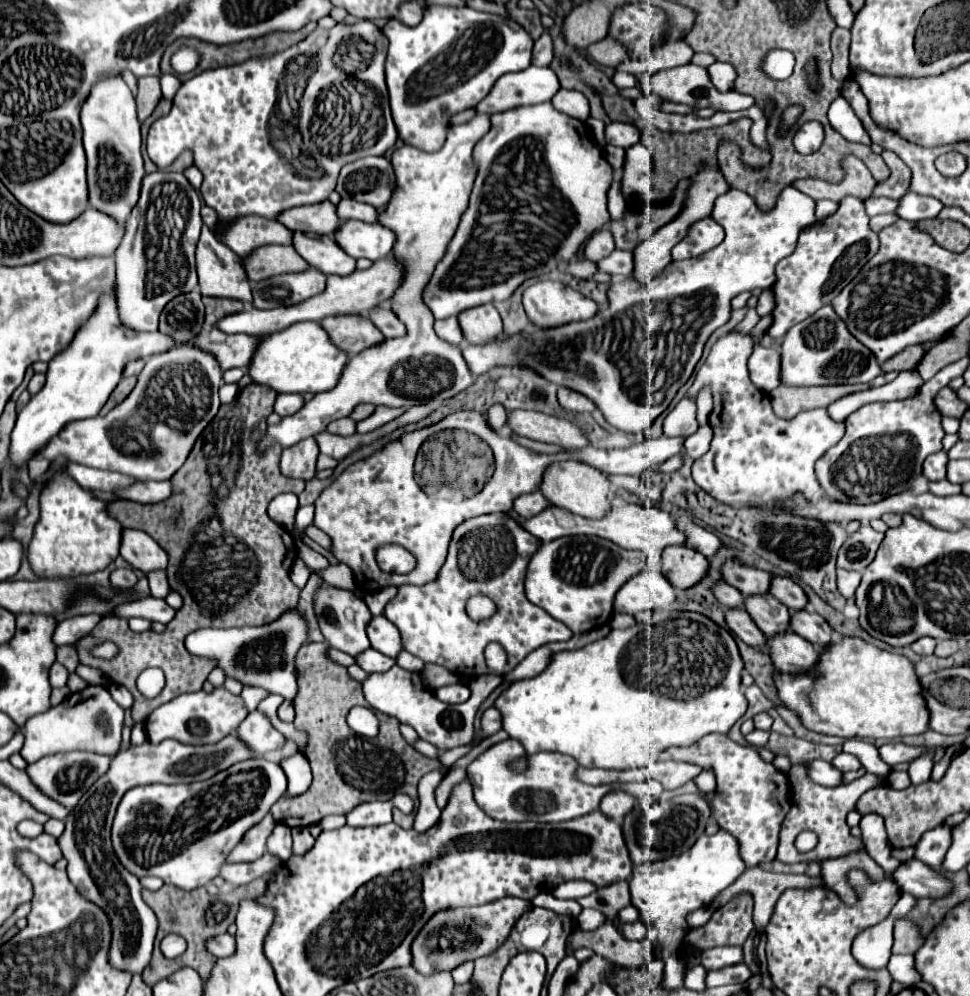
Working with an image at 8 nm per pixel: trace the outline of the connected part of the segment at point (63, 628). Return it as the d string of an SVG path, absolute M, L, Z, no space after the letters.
M77 615L77 617L65 619L55 627L53 643L55 645L71 645L71 643L79 641L81 637L89 635L89 631L93 631L93 627L99 621L101 621L101 615Z

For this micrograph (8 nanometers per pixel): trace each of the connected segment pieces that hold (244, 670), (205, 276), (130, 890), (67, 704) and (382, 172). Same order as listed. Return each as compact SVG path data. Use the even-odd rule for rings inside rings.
M285 611L281 619L261 627L233 627L233 629L197 629L187 635L185 647L195 657L215 661L215 667L225 671L227 679L237 679L243 685L261 687L271 695L281 695L291 701L297 693L295 683L295 655L307 643L309 625L297 611Z
M205 225L201 229L201 239L197 243L197 273L199 273L201 295L253 303L251 285L249 285L249 279L245 275L245 267L243 267L241 257L237 257L227 245L219 243L217 237L213 235L213 231L209 227L205 227Z
M235 733L227 735L219 743L201 747L185 745L175 739L165 739L157 745L145 741L143 745L119 751L111 759L109 771L95 781L95 785L85 793L85 797L81 797L79 805L71 811L71 815L65 821L65 831L57 841L63 851L63 857L69 861L67 873L71 883L77 887L81 895L85 895L85 899L89 899L93 905L101 907L105 915L109 915L113 935L107 957L111 967L117 967L119 971L127 971L131 975L143 971L151 961L153 941L158 929L155 913L141 899L139 879L133 873L125 871L125 867L121 867L121 861L117 859L111 845L111 825L121 797L125 795L125 791L137 785L205 781L217 775L219 771L225 771L229 765L235 765L251 757L259 755L255 755L245 743L241 743L241 739ZM77 827L79 827L79 837L77 837Z
M87 685L83 691L69 695L63 703L51 707L45 713L31 717L21 729L25 735L25 743L21 749L21 757L27 763L35 763L45 755L53 755L59 751L97 751L105 755L115 755L121 743L125 709L119 707L107 689Z
M363 157L341 169L337 193L385 209L395 191L393 175L393 167L385 157Z

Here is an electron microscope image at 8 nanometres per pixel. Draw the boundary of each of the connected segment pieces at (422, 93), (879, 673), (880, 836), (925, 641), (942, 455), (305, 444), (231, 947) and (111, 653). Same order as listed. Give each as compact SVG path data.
M429 5L423 13L423 21L417 27L405 27L401 21L389 19L383 27L383 35L389 41L385 79L395 127L405 143L423 151L437 151L445 141L449 117L463 109L473 109L481 99L485 99L501 75L529 67L533 53L533 39L521 25L501 15L455 5Z
M845 637L843 643L833 643L821 651L821 661L817 667L817 677L809 675L777 675L775 683L779 687L779 699L787 709L795 711L803 725L811 731L837 735L837 737L867 737L867 739L893 739L903 735L917 735L929 729L929 711L925 707L925 697L921 695L921 681L915 673L915 665L897 653L883 651L859 637Z
M877 813L863 815L859 827L861 827L861 839L865 843L867 853L883 867L883 871L887 875L893 875L893 871L897 871L901 861L893 859L893 855L891 855L891 845L887 841L887 833L885 833L881 815L877 815Z
M921 637L921 639L917 639L917 641L911 645L911 649L913 649L915 653L919 653L919 655L933 655L935 645L937 645L937 641L935 641L933 637Z
M939 451L939 453L933 453L929 455L929 459L925 459L923 463L923 475L929 479L929 481L941 481L947 477L947 453L945 451Z
M307 437L297 445L283 449L279 469L285 477L295 477L303 481L315 479L317 457L319 457L319 445L313 437Z
M223 933L215 939L209 939L207 949L217 957L231 957L235 953L235 937L229 933Z
M103 641L99 645L95 645L91 649L93 657L101 657L101 659L113 659L117 653L119 653L119 647L113 643L113 641Z

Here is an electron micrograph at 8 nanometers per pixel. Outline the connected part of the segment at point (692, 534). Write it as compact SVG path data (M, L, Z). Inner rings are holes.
M677 521L677 525L681 527L681 531L685 531L687 535L687 547L703 553L705 557L713 557L719 553L719 549L723 547L723 543L719 541L719 537L695 523L685 523L685 521Z

